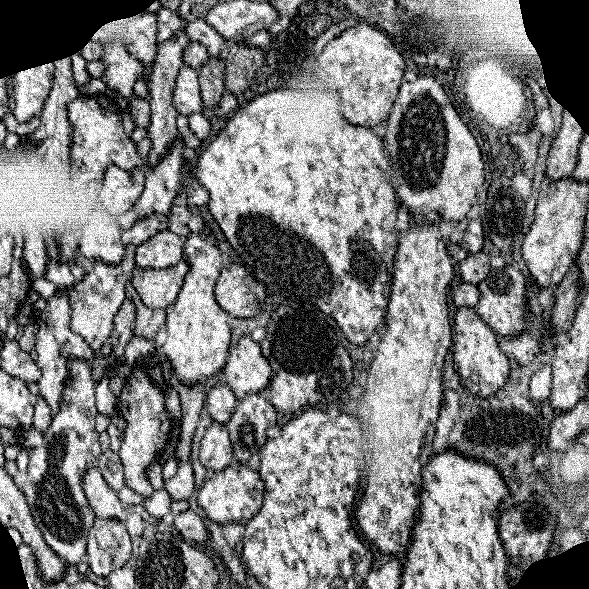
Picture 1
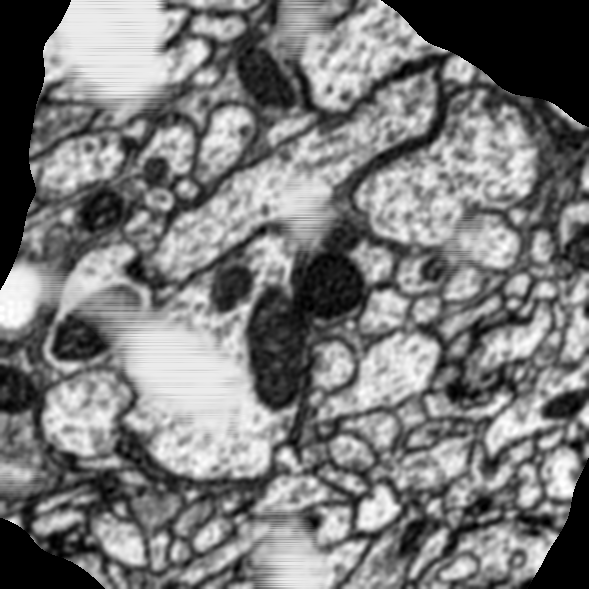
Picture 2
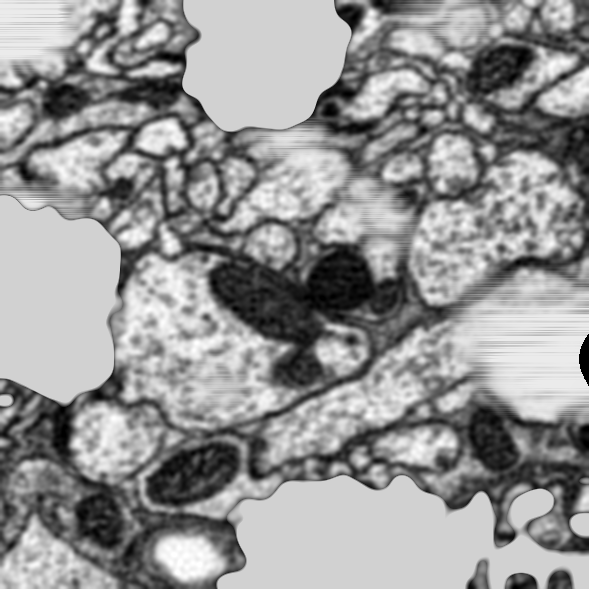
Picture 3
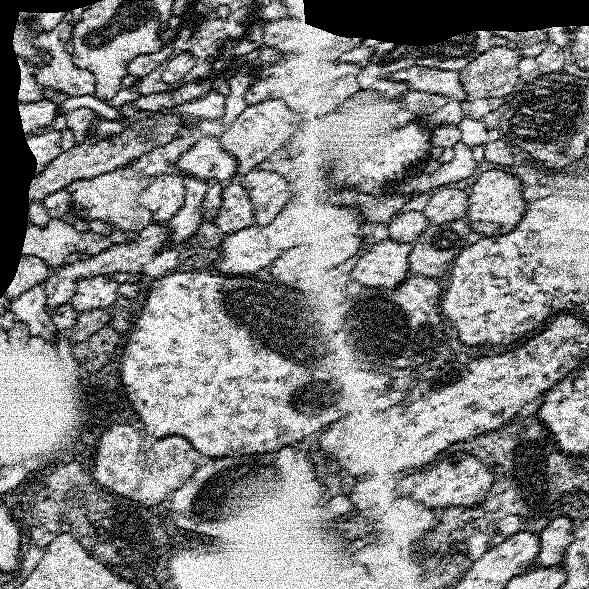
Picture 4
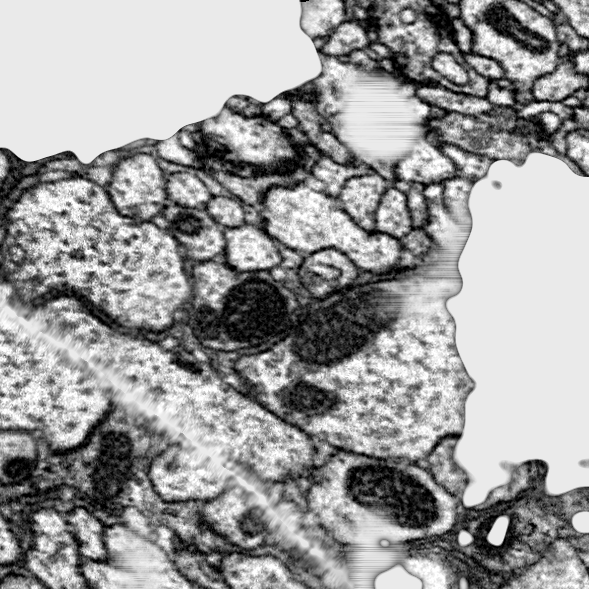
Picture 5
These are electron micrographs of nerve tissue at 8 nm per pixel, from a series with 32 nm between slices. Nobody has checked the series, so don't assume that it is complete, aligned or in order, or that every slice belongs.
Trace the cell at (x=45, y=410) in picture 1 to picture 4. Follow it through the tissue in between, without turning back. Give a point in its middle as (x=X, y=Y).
(x=356, y=56)

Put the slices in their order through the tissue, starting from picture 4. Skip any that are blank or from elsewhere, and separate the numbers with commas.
4, 5, 1, 2, 3

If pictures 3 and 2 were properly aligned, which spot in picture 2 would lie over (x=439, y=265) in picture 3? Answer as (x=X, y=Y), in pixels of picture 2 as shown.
(x=392, y=207)

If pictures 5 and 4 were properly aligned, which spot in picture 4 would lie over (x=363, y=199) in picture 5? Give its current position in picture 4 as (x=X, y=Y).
(x=266, y=196)

